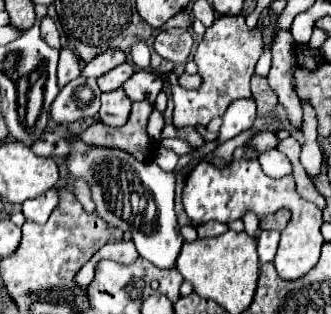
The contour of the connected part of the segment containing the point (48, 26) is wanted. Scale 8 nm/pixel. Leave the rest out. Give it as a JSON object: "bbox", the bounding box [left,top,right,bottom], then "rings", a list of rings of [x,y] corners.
{"bbox":[42,18,60,48],"rings":[[[44,18],[42,20],[42,38],[44,38],[44,42],[50,46],[50,48],[60,48],[60,34],[58,34],[58,28],[56,28],[56,24],[54,24],[54,20],[52,18]]]}

